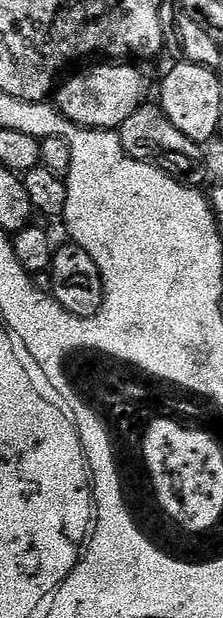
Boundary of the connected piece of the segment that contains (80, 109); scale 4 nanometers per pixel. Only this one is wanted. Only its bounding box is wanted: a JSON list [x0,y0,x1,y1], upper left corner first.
[53,61,147,129]

